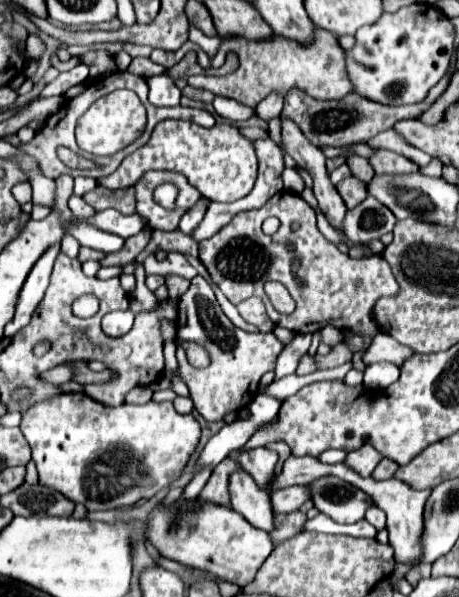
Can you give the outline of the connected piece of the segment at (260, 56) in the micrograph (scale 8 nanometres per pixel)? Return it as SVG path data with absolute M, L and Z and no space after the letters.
M318 28L318 38L312 46L294 44L292 40L282 40L282 36L274 36L274 40L264 40L262 44L254 40L222 40L222 46L218 54L214 56L216 62L226 60L226 54L238 54L240 66L236 72L228 76L190 76L188 86L210 90L212 94L234 98L240 104L246 104L250 108L256 108L258 102L262 102L270 92L278 90L282 96L290 88L300 88L308 96L318 100L338 100L344 98L354 90L354 84L346 70L346 52L342 50L336 36L332 36L326 30Z

